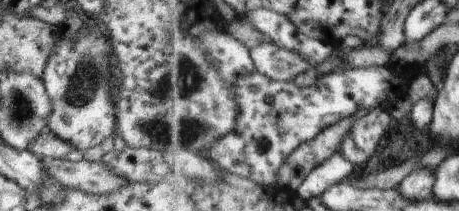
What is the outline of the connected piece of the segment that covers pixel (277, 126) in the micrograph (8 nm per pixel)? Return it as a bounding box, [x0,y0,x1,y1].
[204,32,428,187]

